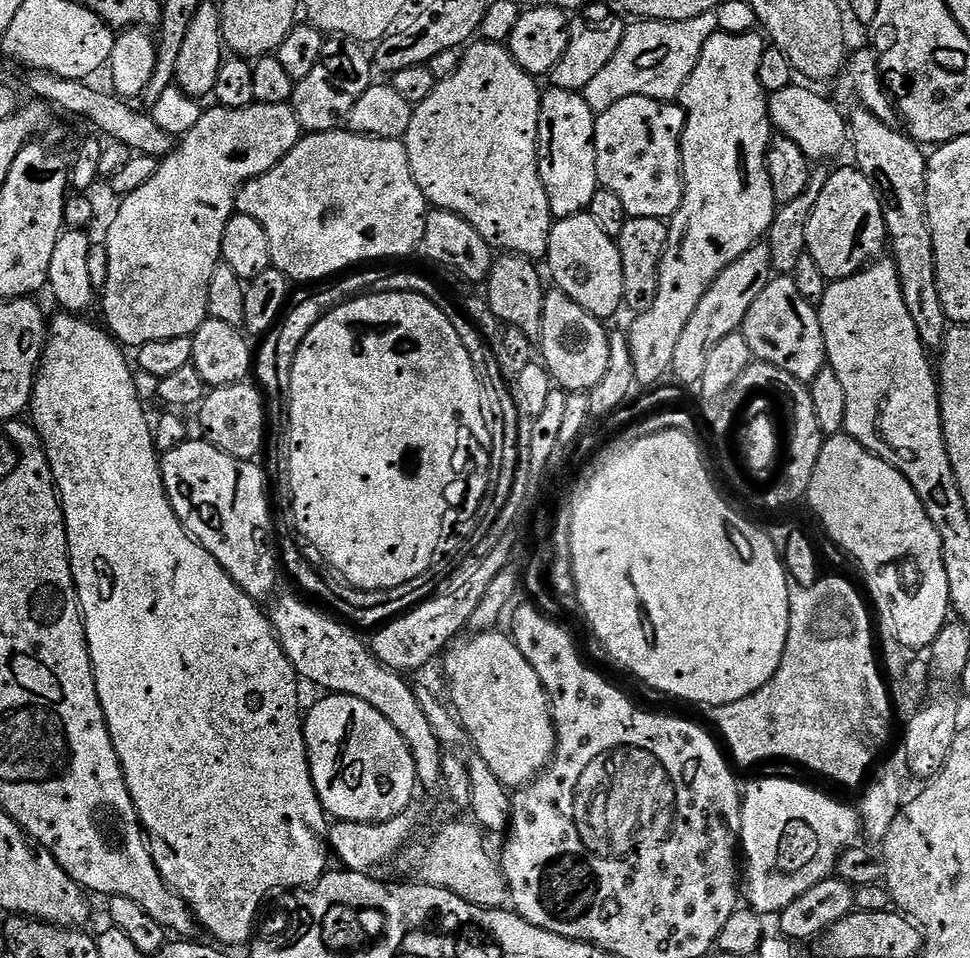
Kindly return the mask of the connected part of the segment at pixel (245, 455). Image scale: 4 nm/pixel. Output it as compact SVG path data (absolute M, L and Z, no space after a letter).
M241 382L212 388L198 408L203 435L209 444L221 448L226 454L239 460L255 461L264 444L264 408L265 397L255 383Z

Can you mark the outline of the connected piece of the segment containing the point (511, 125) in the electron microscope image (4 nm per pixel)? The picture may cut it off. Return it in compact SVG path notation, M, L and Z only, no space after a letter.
M469 43L463 49L458 70L454 70L454 74L450 74L450 78L439 81L436 89L430 94L430 98L426 98L426 102L413 107L410 130L403 139L410 158L410 170L414 174L414 182L418 182L418 190L422 190L422 194L428 199L428 203L433 209L453 212L466 218L466 222L470 222L470 226L474 226L474 230L478 230L478 234L482 234L482 238L487 242L489 248L499 250L504 254L526 256L529 260L536 262L539 261L539 256L540 259L547 257L548 243L554 223L548 195L542 186L540 177L540 157L536 155L542 88L536 85L539 84L537 77L531 76L526 70L522 70L522 66L518 66L518 62L514 62L514 58L508 53L504 44L476 43Z

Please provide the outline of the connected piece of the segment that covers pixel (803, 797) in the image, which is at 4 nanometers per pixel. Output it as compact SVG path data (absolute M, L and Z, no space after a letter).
M756 780L749 788L745 787L742 792L742 803L740 806L740 830L738 833L738 844L742 849L742 892L748 895L747 903L756 912L761 914L778 914L782 909L790 904L794 898L798 898L810 890L810 886L818 886L818 882L829 879L836 872L836 863L840 860L840 855L848 848L857 843L856 835L862 832L862 816L855 812L848 804L843 804L840 800L835 800L832 796L827 796L824 792L819 792L816 788L811 788L808 784L803 784L800 780Z

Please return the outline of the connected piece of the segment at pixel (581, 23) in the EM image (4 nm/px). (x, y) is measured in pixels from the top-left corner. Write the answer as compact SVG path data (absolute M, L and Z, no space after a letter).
M592 2L579 14L571 17L566 54L562 54L558 66L550 73L551 87L583 93L584 88L605 69L606 64L622 44L626 27L625 21L620 21L621 17L611 7L609 8L603 8L602 5Z

